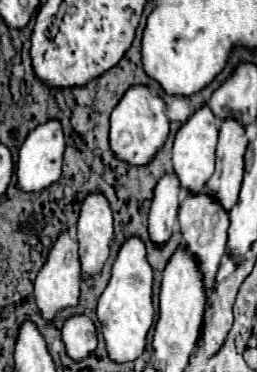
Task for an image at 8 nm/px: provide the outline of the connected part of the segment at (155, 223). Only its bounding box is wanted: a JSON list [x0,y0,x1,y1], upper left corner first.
[148,173,180,247]

